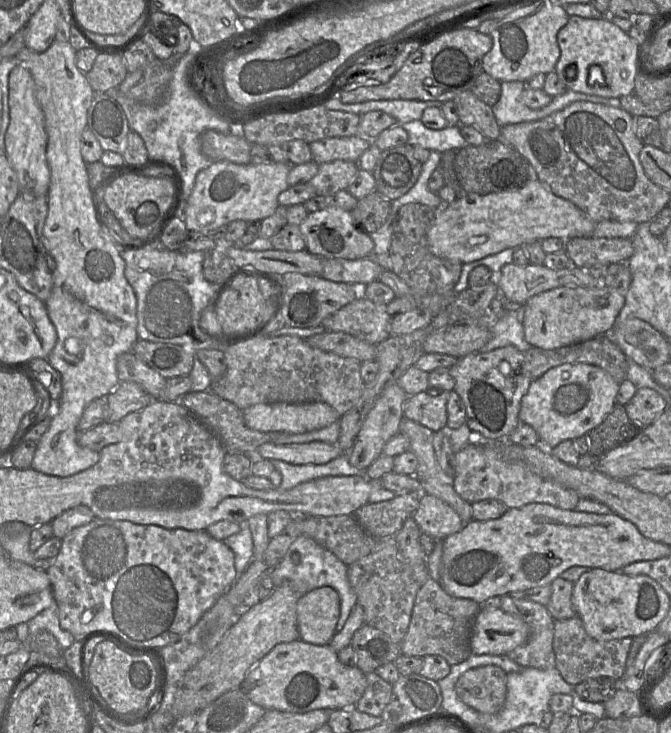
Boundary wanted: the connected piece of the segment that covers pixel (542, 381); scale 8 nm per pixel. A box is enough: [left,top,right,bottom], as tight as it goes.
[519,363,619,450]

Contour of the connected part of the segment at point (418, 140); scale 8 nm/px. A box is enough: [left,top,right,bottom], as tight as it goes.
[401,120,468,154]

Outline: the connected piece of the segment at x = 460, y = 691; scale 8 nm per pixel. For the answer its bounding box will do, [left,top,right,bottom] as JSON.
[456,665,507,714]

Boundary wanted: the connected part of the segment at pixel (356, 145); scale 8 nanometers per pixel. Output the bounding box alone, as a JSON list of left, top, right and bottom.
[308,135,373,164]

